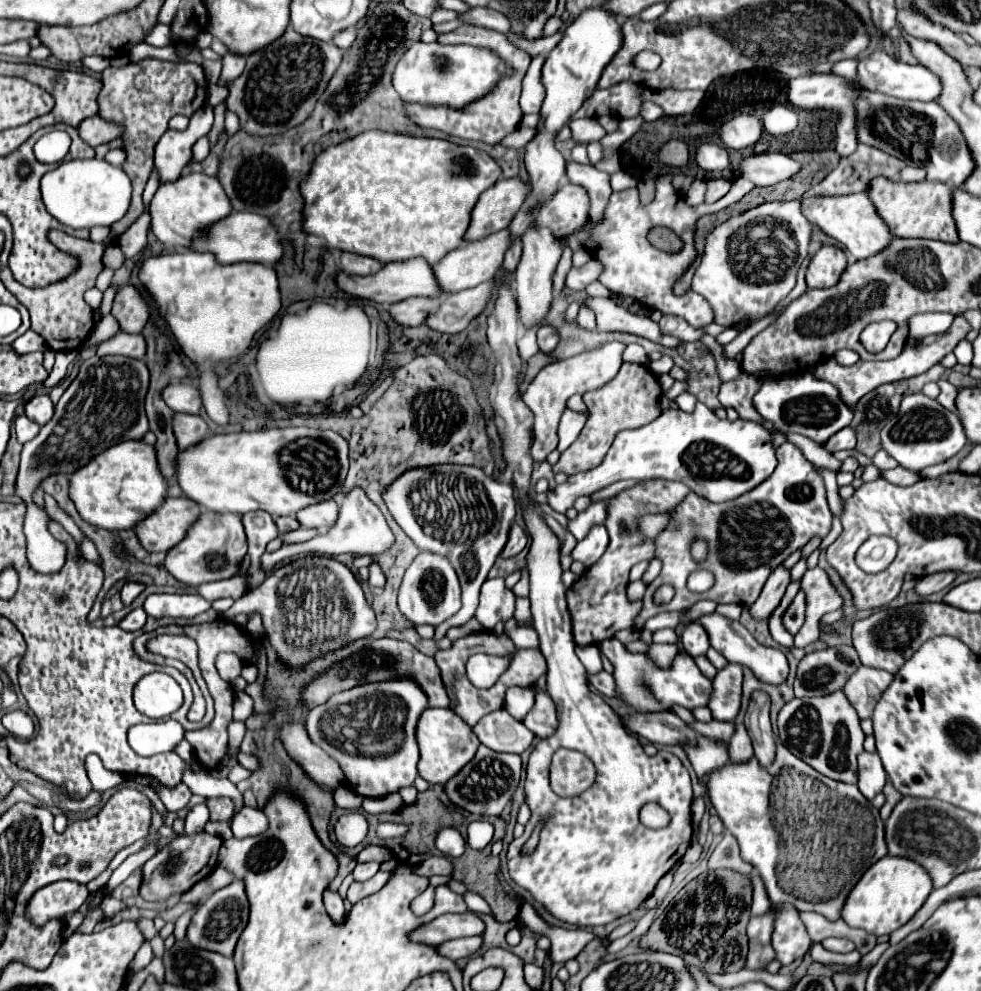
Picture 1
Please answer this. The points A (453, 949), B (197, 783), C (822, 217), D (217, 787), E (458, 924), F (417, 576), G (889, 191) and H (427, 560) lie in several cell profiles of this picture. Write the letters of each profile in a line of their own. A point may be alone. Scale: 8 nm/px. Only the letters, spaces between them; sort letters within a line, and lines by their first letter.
A
B D
C
E
F H
G

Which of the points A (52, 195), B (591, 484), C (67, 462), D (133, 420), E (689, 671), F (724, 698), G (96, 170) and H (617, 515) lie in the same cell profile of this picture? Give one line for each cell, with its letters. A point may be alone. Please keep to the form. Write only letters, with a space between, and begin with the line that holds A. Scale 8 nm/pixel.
A G
B
C D
E
F
H

